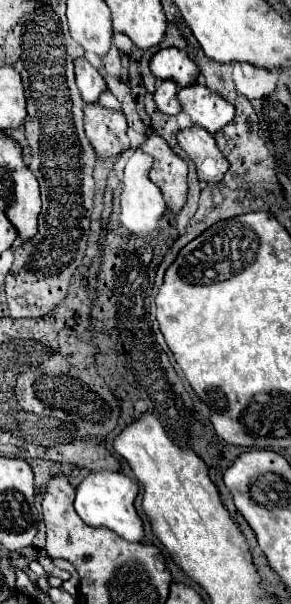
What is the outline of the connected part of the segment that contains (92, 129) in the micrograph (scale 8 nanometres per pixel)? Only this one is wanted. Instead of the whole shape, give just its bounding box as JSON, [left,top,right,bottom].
[85,105,127,159]

